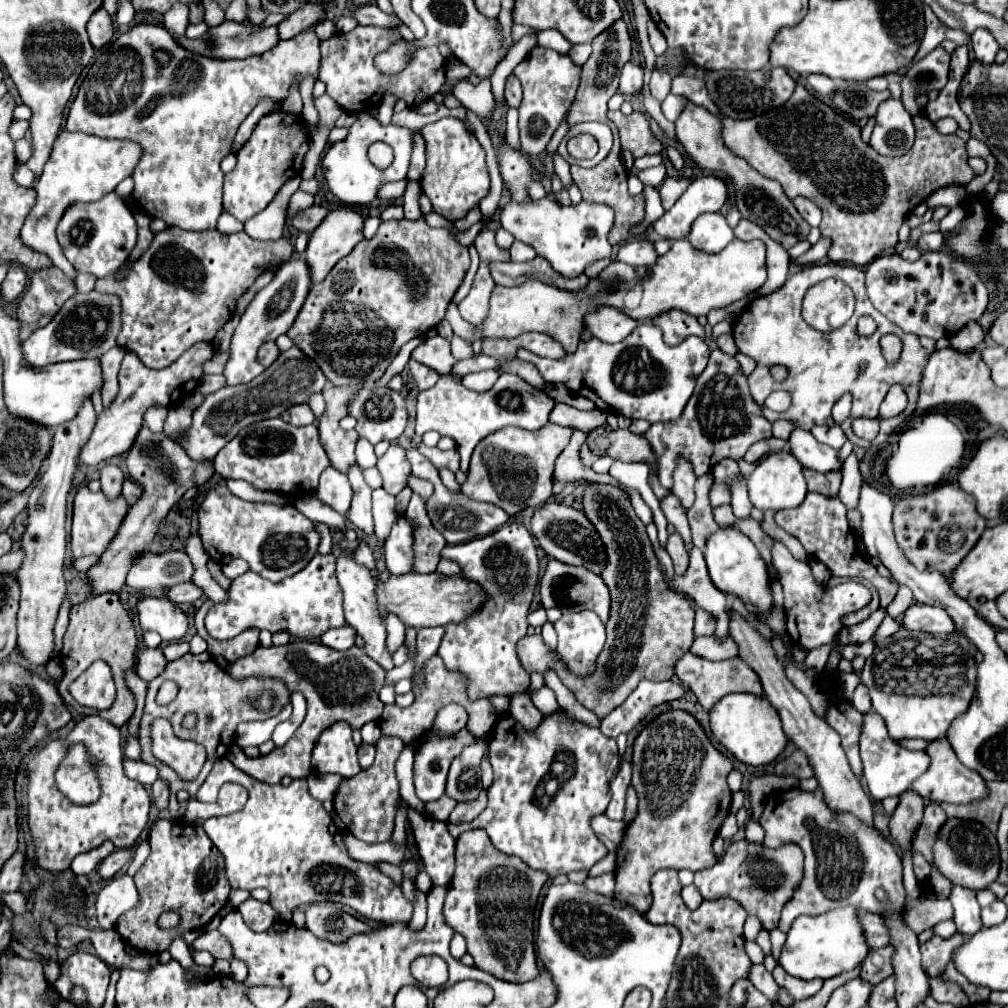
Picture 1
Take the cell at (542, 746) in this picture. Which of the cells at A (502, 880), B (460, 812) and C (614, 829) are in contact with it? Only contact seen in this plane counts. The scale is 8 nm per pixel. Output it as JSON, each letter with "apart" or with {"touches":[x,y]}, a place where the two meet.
{"A":{"touches":[504,853]},"B":{"touches":[477,815]},"C":{"touches":[596,834]}}

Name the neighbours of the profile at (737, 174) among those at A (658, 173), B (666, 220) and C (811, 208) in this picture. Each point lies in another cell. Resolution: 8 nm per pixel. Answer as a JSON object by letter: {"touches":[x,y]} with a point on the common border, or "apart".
{"A":"apart","B":{"touches":[718,175]},"C":{"touches":[800,213]}}

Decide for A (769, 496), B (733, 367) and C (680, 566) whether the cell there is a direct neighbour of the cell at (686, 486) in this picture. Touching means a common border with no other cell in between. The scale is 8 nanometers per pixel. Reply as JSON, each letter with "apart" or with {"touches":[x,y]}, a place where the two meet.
{"A":"apart","B":{"touches":[675,467]},"C":"apart"}

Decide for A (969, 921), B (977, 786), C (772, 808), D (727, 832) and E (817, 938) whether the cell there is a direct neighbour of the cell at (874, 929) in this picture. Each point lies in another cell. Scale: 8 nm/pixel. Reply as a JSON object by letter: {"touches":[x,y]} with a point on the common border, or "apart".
{"A":"apart","B":"apart","C":{"touches":[869,911]},"D":"apart","E":{"touches":[863,930]}}

